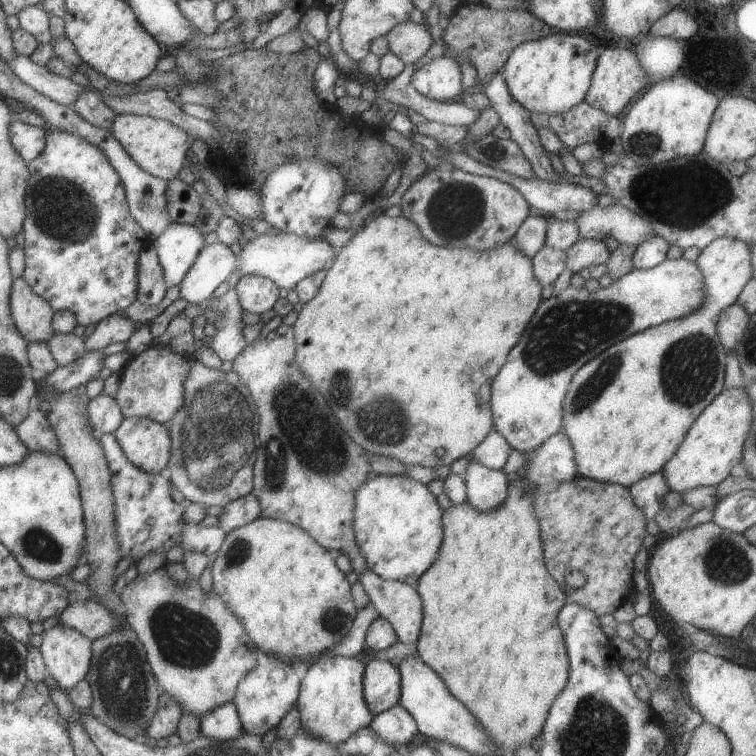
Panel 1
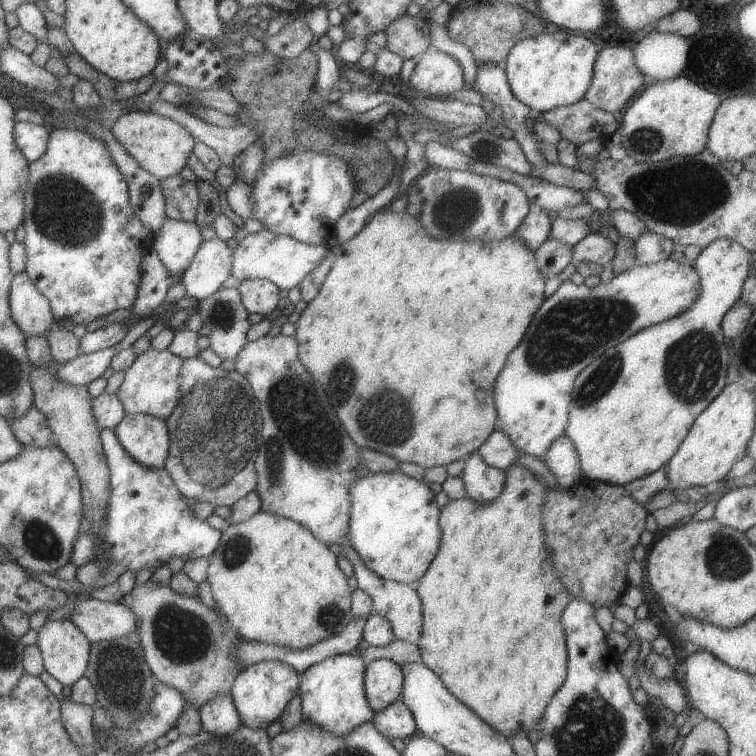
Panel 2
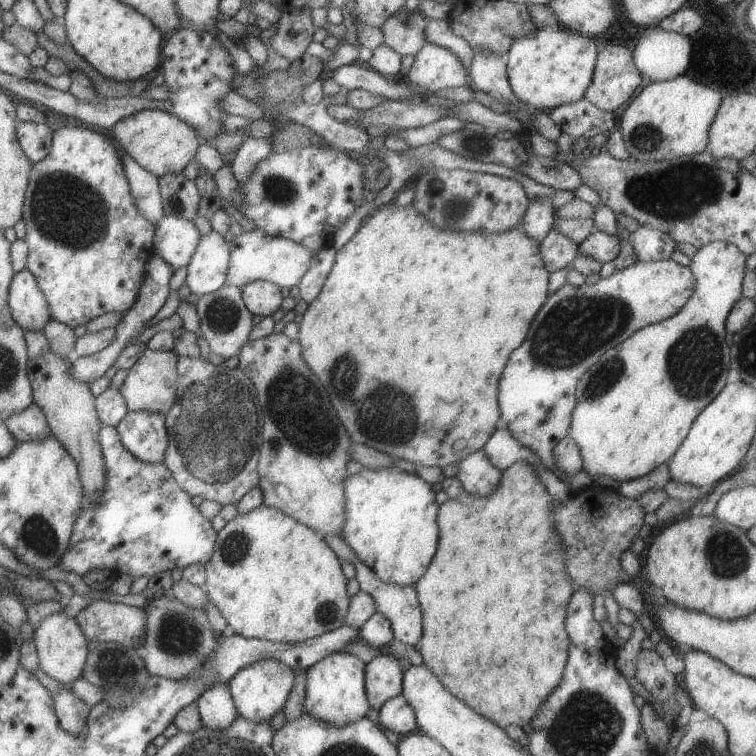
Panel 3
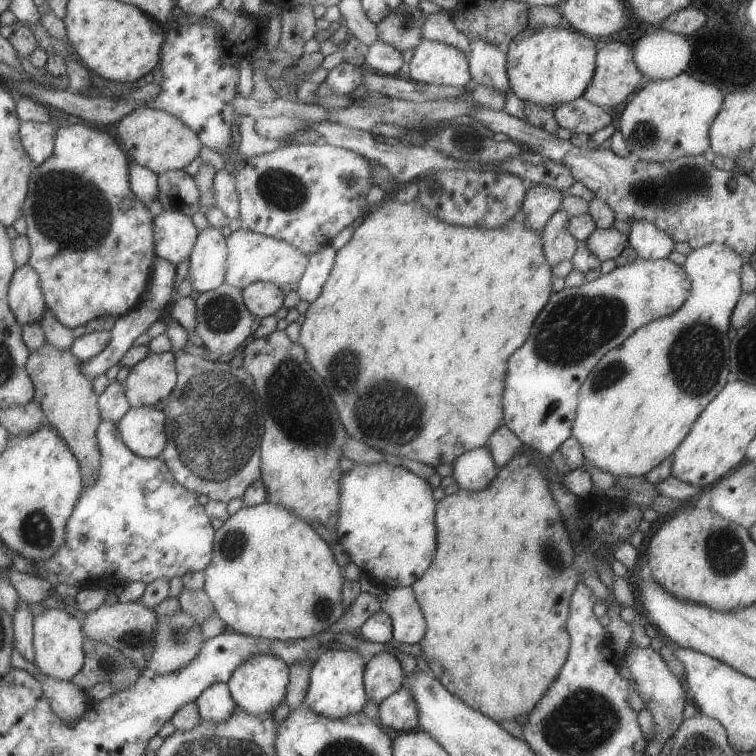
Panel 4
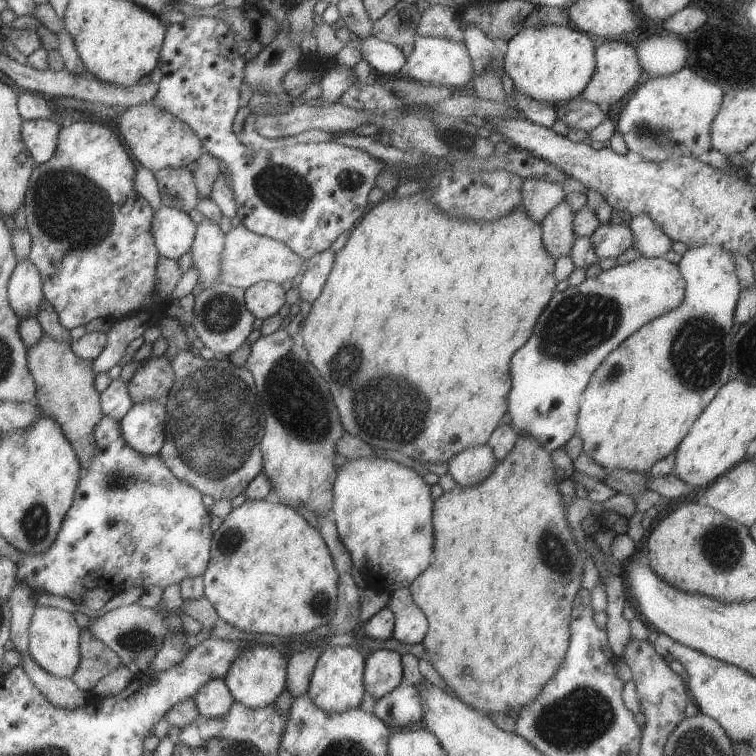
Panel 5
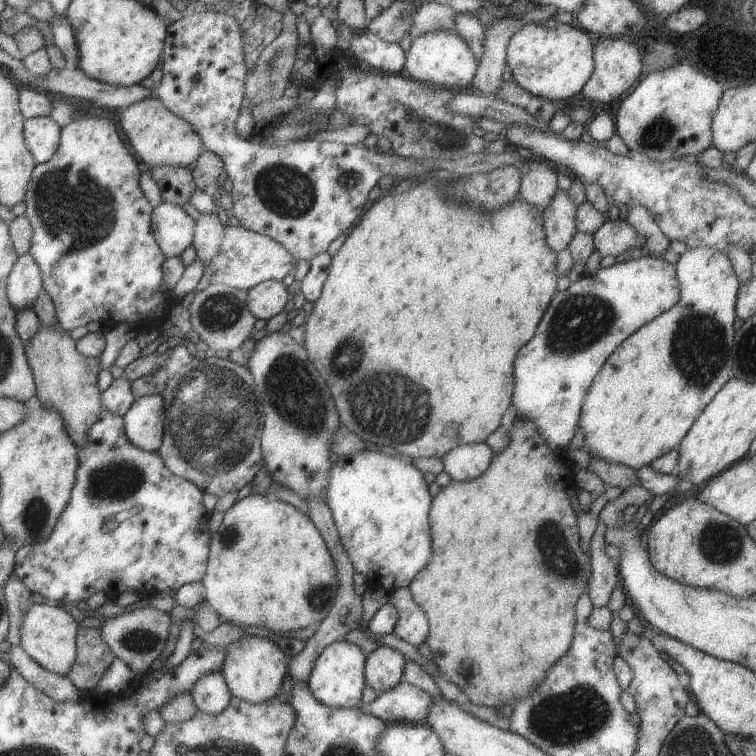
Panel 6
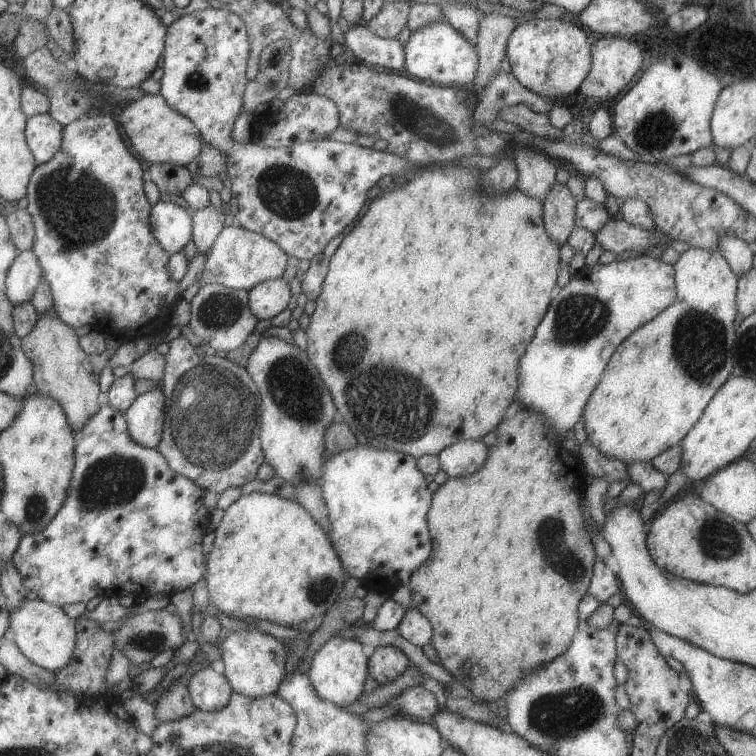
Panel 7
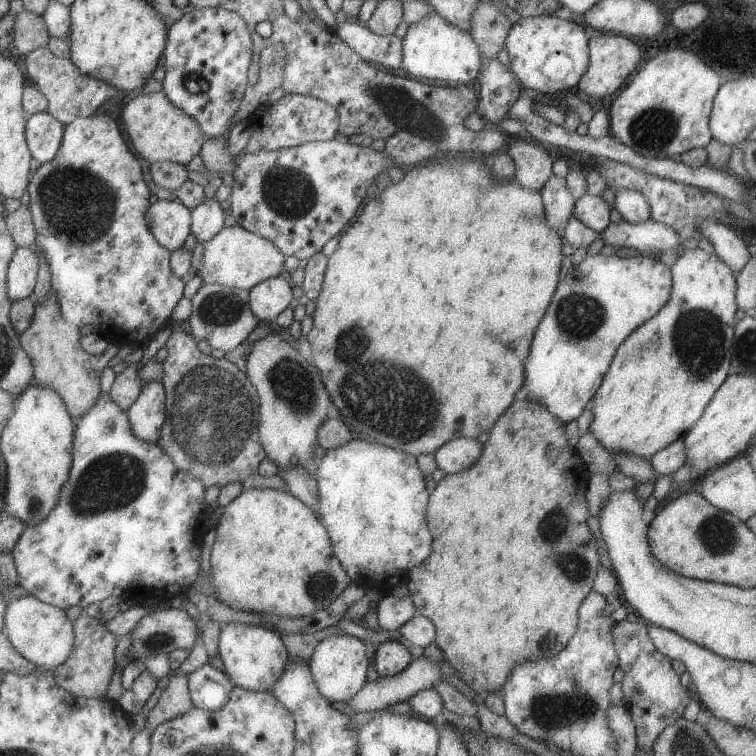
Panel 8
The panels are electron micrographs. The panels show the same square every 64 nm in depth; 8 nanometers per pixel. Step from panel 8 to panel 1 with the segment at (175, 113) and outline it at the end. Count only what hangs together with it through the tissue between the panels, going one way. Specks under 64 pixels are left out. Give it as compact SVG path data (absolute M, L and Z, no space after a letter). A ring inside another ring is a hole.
M118 114L112 122L111 134L141 170L168 180L176 177L177 172L184 167L192 139L171 122L132 114Z

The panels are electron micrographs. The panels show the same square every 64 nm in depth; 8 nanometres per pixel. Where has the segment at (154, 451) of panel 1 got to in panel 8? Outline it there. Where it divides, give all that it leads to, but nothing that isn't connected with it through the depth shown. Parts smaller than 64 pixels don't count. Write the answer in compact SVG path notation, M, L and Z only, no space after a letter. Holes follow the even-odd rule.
M160 381L142 384L139 395L126 411L133 435L147 443L157 443L165 421L164 387Z

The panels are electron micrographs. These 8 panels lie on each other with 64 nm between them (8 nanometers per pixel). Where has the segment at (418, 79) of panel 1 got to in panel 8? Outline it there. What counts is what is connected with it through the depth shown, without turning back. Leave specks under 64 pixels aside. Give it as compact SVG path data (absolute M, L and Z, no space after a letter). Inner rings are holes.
M435 11L429 12L417 24L408 24L402 39L402 64L405 74L413 78L429 78L443 82L460 82L472 85L477 78L481 60L479 49L470 34L443 20Z

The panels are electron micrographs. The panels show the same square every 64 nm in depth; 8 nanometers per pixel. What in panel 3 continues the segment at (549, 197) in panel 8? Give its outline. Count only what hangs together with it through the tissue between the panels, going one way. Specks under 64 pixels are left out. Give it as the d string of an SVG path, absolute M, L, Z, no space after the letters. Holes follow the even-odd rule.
M551 227L547 236L538 243L539 256L547 274L552 274L560 268L568 268L570 262L577 256L577 246L578 244L573 244L569 238L565 238Z

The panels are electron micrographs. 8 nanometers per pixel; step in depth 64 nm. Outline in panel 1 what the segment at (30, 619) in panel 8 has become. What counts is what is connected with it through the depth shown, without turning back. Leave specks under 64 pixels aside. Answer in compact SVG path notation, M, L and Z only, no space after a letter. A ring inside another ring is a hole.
M56 622L49 630L41 633L41 644L38 647L48 675L63 689L70 689L85 678L91 664L91 641L79 632Z

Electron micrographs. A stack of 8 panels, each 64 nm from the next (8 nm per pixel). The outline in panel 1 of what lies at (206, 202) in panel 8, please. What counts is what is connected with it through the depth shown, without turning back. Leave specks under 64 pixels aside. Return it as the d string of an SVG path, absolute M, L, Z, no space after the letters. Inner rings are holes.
M221 243L204 246L178 284L179 298L193 304L207 302L213 290L234 270L236 256L228 246Z

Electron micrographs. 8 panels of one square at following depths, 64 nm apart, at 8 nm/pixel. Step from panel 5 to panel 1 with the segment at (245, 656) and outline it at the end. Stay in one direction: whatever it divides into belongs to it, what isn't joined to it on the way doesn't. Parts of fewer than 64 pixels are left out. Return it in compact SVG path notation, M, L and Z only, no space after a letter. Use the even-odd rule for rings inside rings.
M276 658L264 659L249 670L237 684L233 703L235 705L242 731L253 736L263 736L265 732L276 728L296 703L300 680L290 664Z

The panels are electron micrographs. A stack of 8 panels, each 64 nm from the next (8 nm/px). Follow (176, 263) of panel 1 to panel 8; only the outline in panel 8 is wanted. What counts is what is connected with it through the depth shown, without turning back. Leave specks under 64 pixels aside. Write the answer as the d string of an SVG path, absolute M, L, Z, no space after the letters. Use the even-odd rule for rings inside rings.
M177 199L156 201L144 218L155 241L169 252L182 247L190 234L190 210Z

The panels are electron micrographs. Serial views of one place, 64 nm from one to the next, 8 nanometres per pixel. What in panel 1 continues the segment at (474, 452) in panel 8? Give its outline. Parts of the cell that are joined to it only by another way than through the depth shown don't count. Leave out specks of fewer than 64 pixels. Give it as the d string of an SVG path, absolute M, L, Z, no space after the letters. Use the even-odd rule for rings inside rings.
M470 459L462 476L466 486L466 501L477 512L489 512L497 508L509 494L509 475L501 469L485 468Z

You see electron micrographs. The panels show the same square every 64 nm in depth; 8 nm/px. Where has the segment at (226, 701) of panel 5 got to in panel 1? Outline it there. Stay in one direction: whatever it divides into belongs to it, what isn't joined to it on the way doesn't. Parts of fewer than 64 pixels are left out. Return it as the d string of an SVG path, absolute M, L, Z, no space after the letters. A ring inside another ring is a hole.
M227 702L227 704L215 706L213 710L200 716L199 732L203 738L213 738L219 742L239 738L244 732L234 703Z

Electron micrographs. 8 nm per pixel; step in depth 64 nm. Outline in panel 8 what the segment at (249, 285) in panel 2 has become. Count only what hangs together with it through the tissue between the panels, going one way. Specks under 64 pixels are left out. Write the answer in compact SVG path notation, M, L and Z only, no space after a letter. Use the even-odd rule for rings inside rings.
M279 275L259 282L248 291L251 313L259 321L273 323L293 299L291 289L289 281Z

